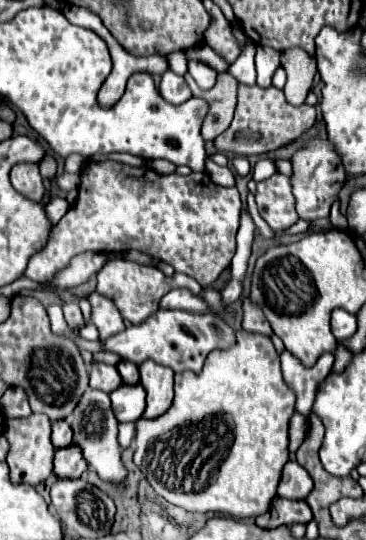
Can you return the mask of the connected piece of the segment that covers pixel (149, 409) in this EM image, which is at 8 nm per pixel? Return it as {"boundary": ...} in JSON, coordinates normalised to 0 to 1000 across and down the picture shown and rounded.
{"boundary":[[[399,665],[383,676],[383,709],[393,713],[399,735],[399,761],[388,772],[432,772],[464,757],[475,728],[470,728],[475,687],[454,676],[437,676],[415,665]]]}

